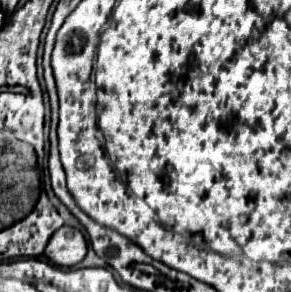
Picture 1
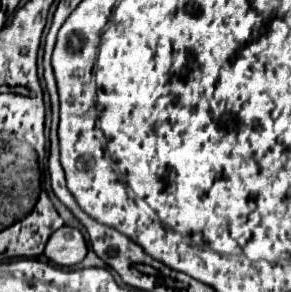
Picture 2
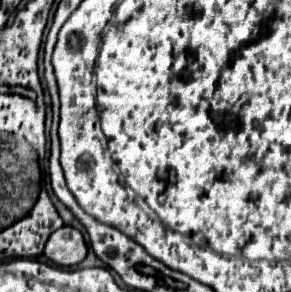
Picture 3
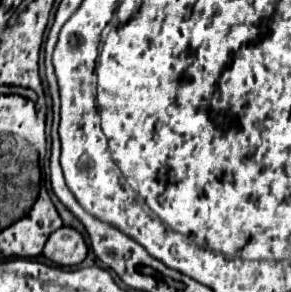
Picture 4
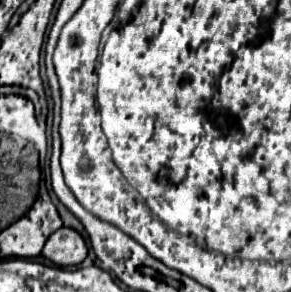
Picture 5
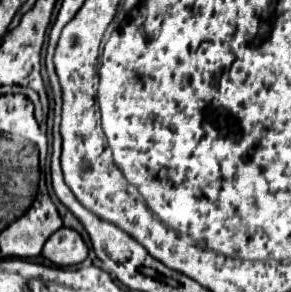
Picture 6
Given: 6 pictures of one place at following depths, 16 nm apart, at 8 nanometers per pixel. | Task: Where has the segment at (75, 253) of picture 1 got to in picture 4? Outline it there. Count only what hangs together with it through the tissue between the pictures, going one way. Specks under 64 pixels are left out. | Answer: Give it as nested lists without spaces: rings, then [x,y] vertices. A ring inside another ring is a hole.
[[[64,226],[48,238],[42,254],[56,266],[76,266],[86,258],[86,252],[88,248],[82,234],[76,228]]]

